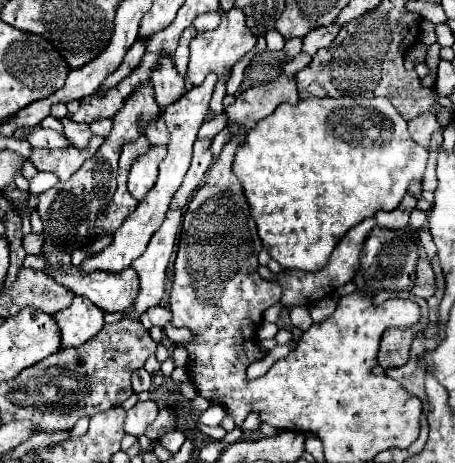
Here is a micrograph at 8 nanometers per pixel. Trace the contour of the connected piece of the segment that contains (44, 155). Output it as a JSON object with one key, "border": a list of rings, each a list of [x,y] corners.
{"border":[[[95,137],[93,143],[89,143],[89,147],[85,147],[85,151],[77,151],[77,147],[69,147],[69,149],[33,149],[31,155],[31,163],[37,167],[37,171],[51,171],[57,173],[57,177],[61,181],[67,181],[69,175],[73,175],[89,157],[93,157],[97,153],[97,149],[101,147],[105,139],[103,137]]]}

